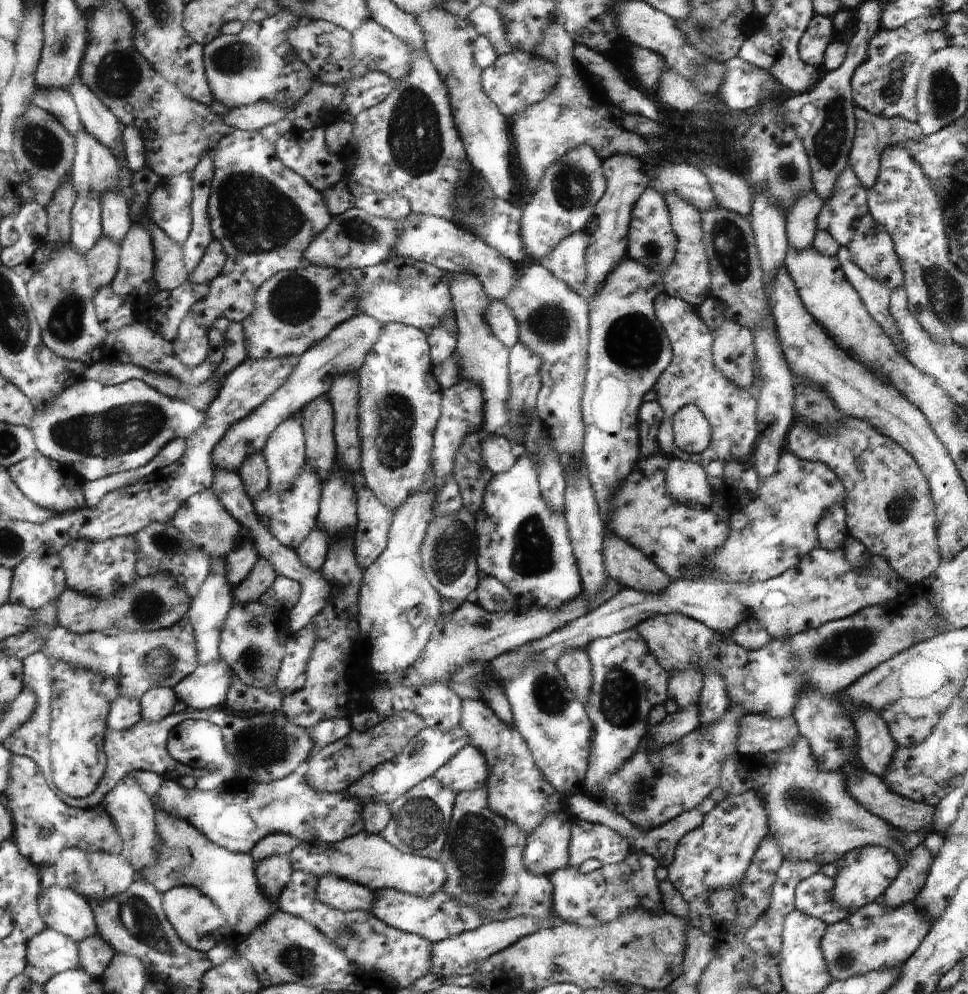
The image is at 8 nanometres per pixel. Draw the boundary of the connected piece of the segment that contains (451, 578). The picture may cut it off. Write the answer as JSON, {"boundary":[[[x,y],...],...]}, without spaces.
{"boundary":[[[460,509],[456,514],[434,516],[427,526],[422,550],[424,570],[428,570],[428,578],[432,578],[432,586],[436,586],[439,596],[448,600],[452,608],[473,598],[479,584],[479,533],[478,521],[471,511]]]}

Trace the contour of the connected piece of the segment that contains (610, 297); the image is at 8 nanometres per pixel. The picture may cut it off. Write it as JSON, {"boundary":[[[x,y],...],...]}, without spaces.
{"boundary":[[[629,257],[606,277],[589,304],[590,347],[587,357],[586,392],[583,393],[583,418],[586,422],[585,465],[594,487],[599,513],[602,515],[604,534],[614,536],[613,525],[615,510],[619,506],[618,496],[623,482],[634,472],[642,457],[639,434],[639,409],[642,408],[644,395],[655,388],[660,374],[672,360],[671,344],[666,330],[655,315],[654,300],[666,292],[666,280],[661,273],[647,268],[643,263]]]}

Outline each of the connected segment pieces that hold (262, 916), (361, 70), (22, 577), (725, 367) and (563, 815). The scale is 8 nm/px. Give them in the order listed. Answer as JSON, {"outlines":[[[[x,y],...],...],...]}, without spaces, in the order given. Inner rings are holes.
{"outlines":[[[[160,810],[160,834],[164,834],[164,850],[160,850],[160,862],[148,870],[146,880],[160,890],[172,890],[176,886],[198,886],[204,890],[223,910],[233,932],[248,936],[264,925],[268,918],[278,910],[277,902],[271,899],[259,885],[255,874],[255,860],[250,854],[236,854],[218,844],[214,844],[202,830],[194,824]]],[[[375,20],[366,22],[364,26],[360,26],[360,30],[352,32],[352,58],[358,60],[358,62],[354,62],[354,70],[352,70],[350,80],[356,80],[358,76],[366,74],[368,70],[384,72],[384,74],[388,74],[394,80],[404,78],[404,75],[410,72],[412,52],[414,50],[406,42],[402,42],[390,30],[380,26],[380,23]]],[[[32,554],[32,558],[24,558],[24,562],[16,568],[16,582],[12,590],[12,602],[26,604],[34,610],[58,600],[66,592],[66,570],[60,554]]],[[[727,321],[714,336],[715,365],[724,376],[741,389],[754,387],[756,360],[751,330]]],[[[560,810],[560,814],[552,814],[552,818],[548,818],[548,822],[544,821],[534,833],[530,833],[527,842],[526,852],[524,853],[524,862],[528,870],[540,876],[550,876],[556,870],[562,870],[570,864],[570,840],[571,828],[574,823],[572,815],[568,812]]]]}

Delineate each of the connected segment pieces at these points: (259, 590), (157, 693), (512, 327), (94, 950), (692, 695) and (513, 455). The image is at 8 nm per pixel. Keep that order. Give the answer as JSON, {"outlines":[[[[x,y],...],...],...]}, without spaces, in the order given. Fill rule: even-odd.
{"outlines":[[[[259,556],[248,580],[235,589],[235,597],[238,602],[258,602],[271,589],[275,582],[276,574],[275,566],[266,558],[266,556]]],[[[153,686],[143,695],[143,718],[148,722],[162,722],[182,708],[175,688]]],[[[491,301],[487,310],[487,324],[504,346],[509,348],[519,343],[520,322],[507,303]]],[[[102,936],[88,938],[88,942],[80,944],[82,950],[82,968],[88,970],[92,976],[100,978],[108,970],[112,958],[116,956],[116,950],[112,948],[110,942],[106,942]]],[[[700,668],[692,670],[672,670],[670,693],[672,700],[681,708],[697,706],[703,690],[703,672]]],[[[484,432],[484,439],[481,444],[484,463],[494,475],[508,472],[525,451],[524,446],[516,441],[509,441],[506,437],[486,432]]]]}

